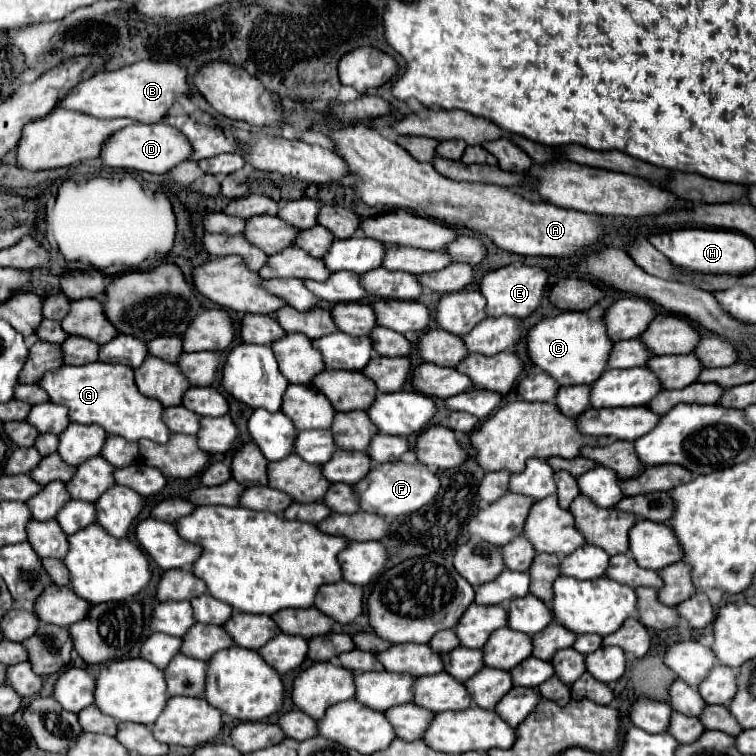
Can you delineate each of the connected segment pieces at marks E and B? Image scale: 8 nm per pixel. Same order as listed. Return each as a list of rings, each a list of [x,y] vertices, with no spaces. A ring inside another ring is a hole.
[[[504,266],[498,270],[488,272],[482,282],[480,282],[480,292],[484,294],[484,298],[488,300],[486,310],[488,316],[514,316],[514,318],[528,318],[540,304],[544,298],[544,292],[548,288],[548,270],[538,268],[538,266]]]
[[[136,62],[130,66],[124,66],[114,72],[100,72],[94,74],[92,78],[80,82],[70,90],[70,94],[58,102],[60,108],[64,110],[76,110],[94,118],[132,118],[142,124],[156,124],[164,118],[168,108],[174,104],[178,94],[188,94],[188,84],[186,84],[186,70],[182,66],[168,66],[166,62]]]

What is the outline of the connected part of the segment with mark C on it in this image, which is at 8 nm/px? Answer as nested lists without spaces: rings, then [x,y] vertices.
[[[564,312],[546,318],[528,332],[530,360],[556,378],[562,386],[594,384],[608,368],[608,358],[614,342],[608,338],[604,318],[590,318],[586,312]]]

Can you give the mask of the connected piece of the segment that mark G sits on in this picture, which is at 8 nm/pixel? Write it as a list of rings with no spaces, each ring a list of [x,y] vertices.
[[[94,362],[94,364],[82,364],[82,366],[66,366],[64,370],[56,370],[56,374],[46,374],[44,382],[40,386],[48,392],[50,400],[56,404],[64,404],[70,410],[70,420],[78,424],[100,424],[108,434],[118,434],[130,442],[138,442],[142,438],[166,444],[170,440],[170,430],[162,420],[164,406],[156,398],[148,398],[140,394],[136,382],[134,382],[134,370],[126,364],[104,364],[104,362]]]

